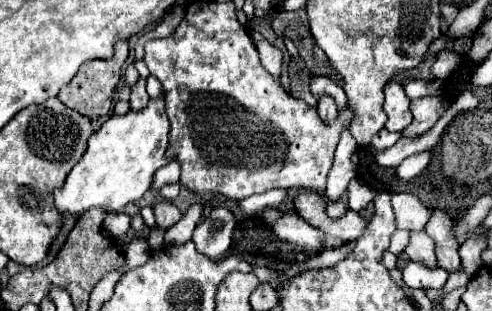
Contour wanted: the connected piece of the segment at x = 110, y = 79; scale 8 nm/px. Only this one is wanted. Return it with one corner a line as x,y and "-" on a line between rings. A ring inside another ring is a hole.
116,42
114,56
110,60
90,60
88,64
82,64
76,72
76,78
72,78
58,94
58,98
72,110
84,114
86,118
94,120
100,116
106,116
112,110
112,96
116,92
116,86
120,82
120,70
128,58
128,42

